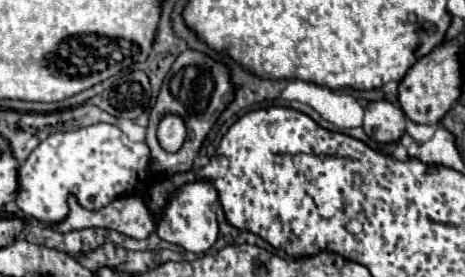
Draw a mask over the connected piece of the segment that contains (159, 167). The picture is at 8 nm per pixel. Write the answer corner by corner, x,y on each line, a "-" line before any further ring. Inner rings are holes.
185,49
173,63
173,67
169,69
157,103
149,115
149,127
147,127
147,145
151,149
151,167
165,177
177,175
177,173
187,173
193,169
193,161
205,141
205,137
209,135
209,131
213,129
215,121
219,119
219,115
227,109
227,105
235,99
235,85
231,85
231,71
225,63
215,61
213,57
195,51
195,49
-
167,115
179,115
185,125
187,125
187,139
185,145
177,151
177,153
167,153
163,151
163,147
157,141
157,125
159,121

